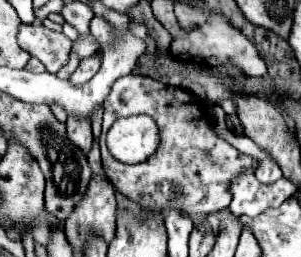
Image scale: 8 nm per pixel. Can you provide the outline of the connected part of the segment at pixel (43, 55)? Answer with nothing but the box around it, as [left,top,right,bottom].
[19,25,73,73]

